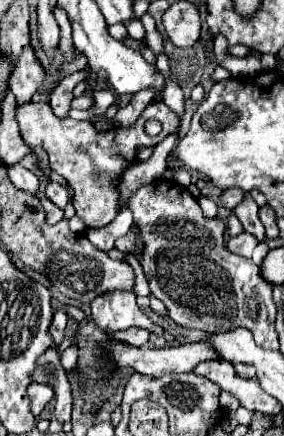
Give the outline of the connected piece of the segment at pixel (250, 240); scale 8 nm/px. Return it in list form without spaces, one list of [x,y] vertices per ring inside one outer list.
[[[242,231],[236,237],[230,237],[230,241],[228,241],[228,249],[236,255],[242,255],[242,257],[252,257],[252,251],[256,245],[258,245],[258,241],[246,231]]]

